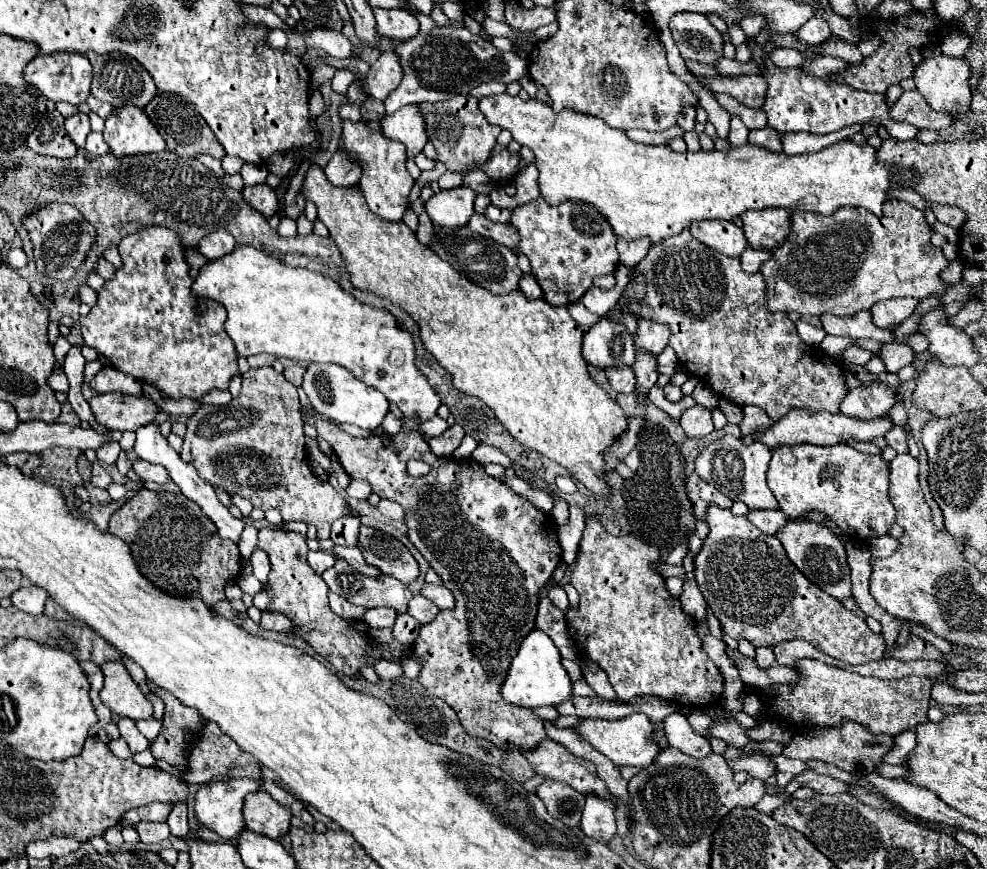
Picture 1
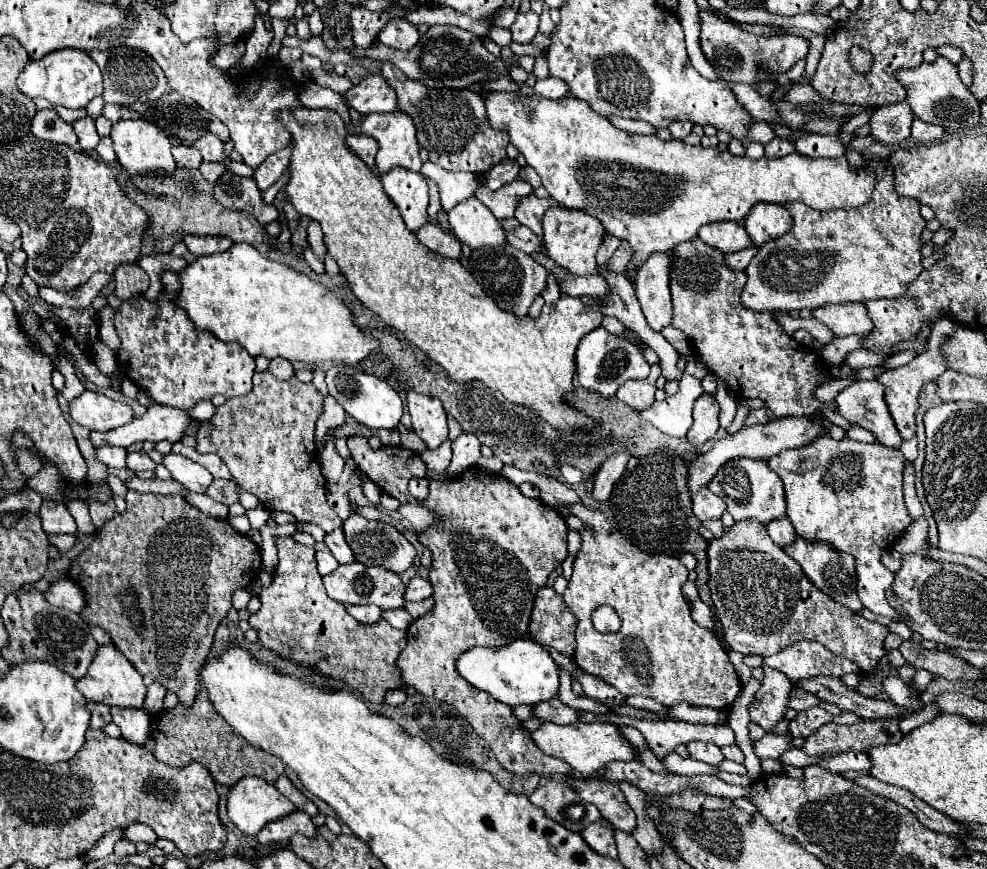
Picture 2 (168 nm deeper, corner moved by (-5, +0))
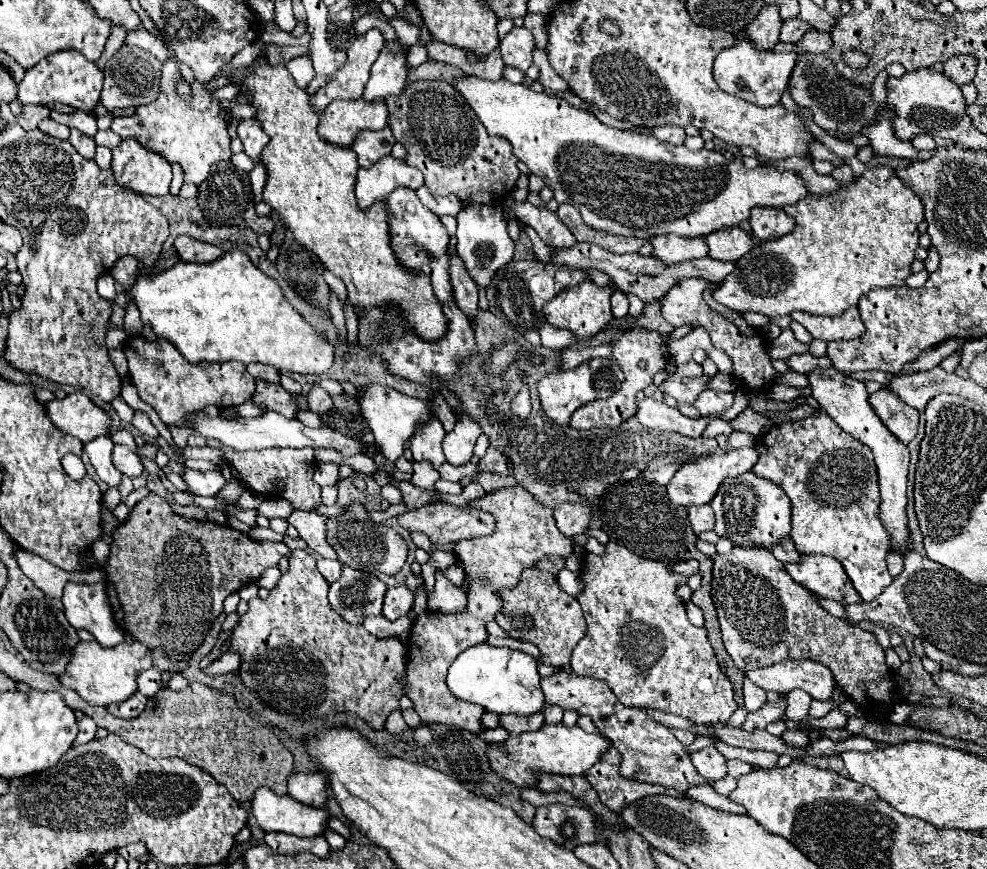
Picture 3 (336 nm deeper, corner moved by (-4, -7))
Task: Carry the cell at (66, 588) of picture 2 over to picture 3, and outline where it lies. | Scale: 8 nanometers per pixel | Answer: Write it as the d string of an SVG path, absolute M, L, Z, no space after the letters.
M105 582L99 584L69 584L63 596L63 606L65 606L65 616L71 622L71 626L75 626L77 630L89 630L95 640L101 646L115 646L119 642L123 642L123 632L119 630L117 622L113 620L113 610L109 606L107 594L105 594Z

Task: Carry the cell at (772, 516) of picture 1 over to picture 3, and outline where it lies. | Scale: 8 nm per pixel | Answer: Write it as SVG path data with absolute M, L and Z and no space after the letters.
M783 538L783 542L775 542L775 546L771 546L771 552L783 564L799 562L799 552L797 552L797 548L795 548L791 538Z

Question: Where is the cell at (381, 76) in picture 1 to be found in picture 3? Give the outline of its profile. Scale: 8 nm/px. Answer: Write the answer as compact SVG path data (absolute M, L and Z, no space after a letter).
M335 100L331 102L319 124L319 134L337 146L351 146L359 130L383 130L389 120L385 102L359 100Z

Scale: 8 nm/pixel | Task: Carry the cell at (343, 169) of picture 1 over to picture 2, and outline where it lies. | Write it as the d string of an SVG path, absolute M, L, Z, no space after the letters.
M348 133L346 143L356 151L356 155L360 155L360 159L368 165L374 167L374 157L378 151L378 143L374 137L364 135L364 133Z

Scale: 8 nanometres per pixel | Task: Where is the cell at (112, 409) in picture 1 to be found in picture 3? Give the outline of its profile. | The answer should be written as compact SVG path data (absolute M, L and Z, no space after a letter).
M71 392L61 400L49 402L47 414L63 434L71 434L81 442L91 442L111 432L109 412L95 406L83 392Z

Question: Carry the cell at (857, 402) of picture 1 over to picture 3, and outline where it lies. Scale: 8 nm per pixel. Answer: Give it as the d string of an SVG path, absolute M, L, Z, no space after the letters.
M823 368L823 370L811 370L809 372L809 384L811 384L811 396L819 402L819 406L841 426L847 434L863 442L875 456L877 464L877 476L879 476L879 488L881 488L881 522L887 526L891 534L891 546L895 552L899 552L907 540L907 498L905 498L905 484L907 484L907 468L909 468L909 448L901 444L885 426L879 422L879 416L875 410L871 410L869 394L865 390L863 382L851 380L841 372L835 372L835 368Z

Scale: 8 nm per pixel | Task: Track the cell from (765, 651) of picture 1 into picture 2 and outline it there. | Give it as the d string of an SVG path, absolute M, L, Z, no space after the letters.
M764 667L762 687L754 695L754 701L748 705L750 719L762 729L766 729L766 733L772 731L778 725L778 721L784 719L792 689L792 681L780 675L780 671Z

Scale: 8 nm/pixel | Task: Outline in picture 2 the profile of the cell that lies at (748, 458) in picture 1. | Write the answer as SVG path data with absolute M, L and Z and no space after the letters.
M736 459L732 463L726 463L718 471L716 479L712 479L708 489L712 489L712 493L726 503L726 509L734 517L734 521L756 519L766 525L772 519L786 517L782 479L772 469L768 469L768 463L762 459Z

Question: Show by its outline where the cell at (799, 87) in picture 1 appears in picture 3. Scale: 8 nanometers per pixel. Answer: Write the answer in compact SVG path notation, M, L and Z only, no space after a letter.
M917 134L917 136L911 140L911 144L913 144L917 150L935 150L935 140L933 140L933 136L929 136L929 134Z

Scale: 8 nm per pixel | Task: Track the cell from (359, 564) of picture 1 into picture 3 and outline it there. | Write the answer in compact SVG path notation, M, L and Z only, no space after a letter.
M295 510L287 522L297 528L299 538L307 542L311 550L315 550L319 556L337 560L335 550L327 544L327 530L325 530L325 518L317 512L307 512L307 510Z

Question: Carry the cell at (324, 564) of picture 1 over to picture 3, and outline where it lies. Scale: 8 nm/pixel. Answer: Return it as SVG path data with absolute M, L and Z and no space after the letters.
M319 558L319 560L317 560L317 570L321 572L321 576L323 576L329 584L339 578L341 566L343 566L343 564L341 564L339 560L325 560L325 558Z

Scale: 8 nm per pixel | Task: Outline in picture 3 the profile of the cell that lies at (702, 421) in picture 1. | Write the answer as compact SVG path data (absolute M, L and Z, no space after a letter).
M703 390L699 398L693 404L701 418L709 418L715 414L723 414L733 406L733 392L713 392L713 390Z

